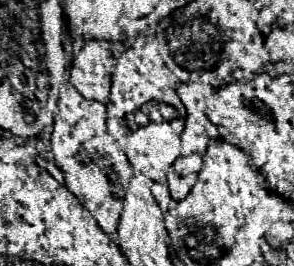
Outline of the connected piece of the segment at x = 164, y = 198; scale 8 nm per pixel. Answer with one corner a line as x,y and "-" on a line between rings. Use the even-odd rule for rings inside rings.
152,183
150,191
152,191
152,195
154,195
156,203
160,205
160,209
162,209
164,213
168,213
168,211
176,205
176,201
172,199
170,189
168,189
168,185
166,185
166,183

